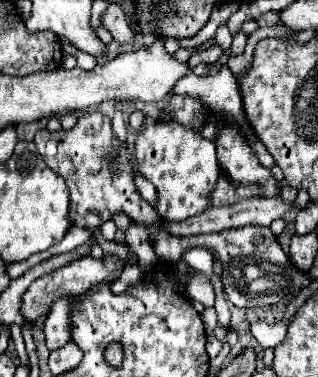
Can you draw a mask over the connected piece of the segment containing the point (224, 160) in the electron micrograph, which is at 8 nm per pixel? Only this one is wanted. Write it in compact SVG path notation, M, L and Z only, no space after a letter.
M227 124L223 128L223 132L219 134L219 138L215 140L215 144L217 144L217 160L235 184L257 182L265 190L263 196L279 194L279 190L275 186L277 180L273 178L271 170L267 170L259 164L257 156L253 154L253 150L245 142L243 134L235 126Z

